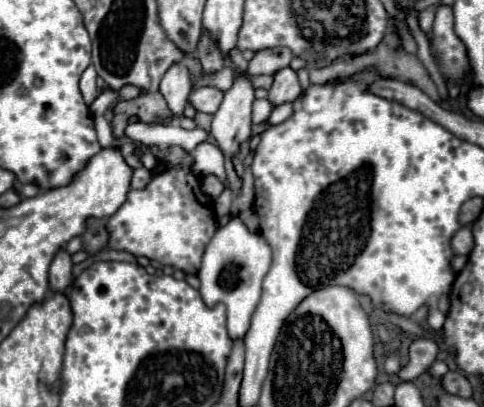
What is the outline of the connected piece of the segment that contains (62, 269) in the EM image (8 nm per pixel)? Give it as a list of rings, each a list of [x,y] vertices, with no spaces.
[[[61,250],[49,268],[49,288],[51,292],[65,292],[73,280],[73,262],[67,250]]]

